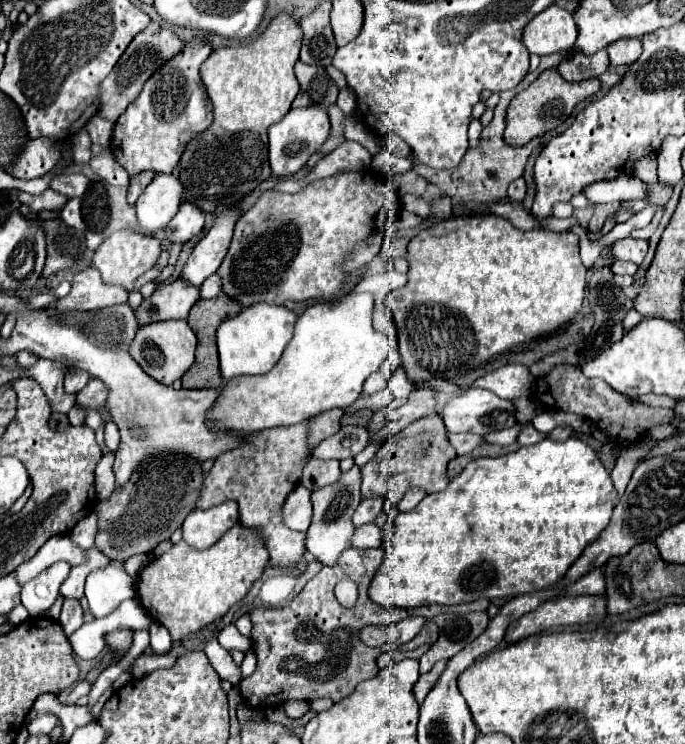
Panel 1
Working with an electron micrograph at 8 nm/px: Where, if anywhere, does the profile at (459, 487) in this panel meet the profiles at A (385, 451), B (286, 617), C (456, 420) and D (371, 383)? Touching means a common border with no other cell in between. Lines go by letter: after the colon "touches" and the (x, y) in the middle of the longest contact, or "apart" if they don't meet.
A: touches (439, 490)
B: touches (397, 607)
C: apart
D: apart

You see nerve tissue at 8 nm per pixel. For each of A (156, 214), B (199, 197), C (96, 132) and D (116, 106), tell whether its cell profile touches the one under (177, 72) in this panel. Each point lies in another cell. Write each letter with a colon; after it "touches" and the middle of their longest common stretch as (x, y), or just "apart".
A: touches (164, 172)
B: touches (209, 100)
C: touches (112, 134)
D: touches (147, 79)

